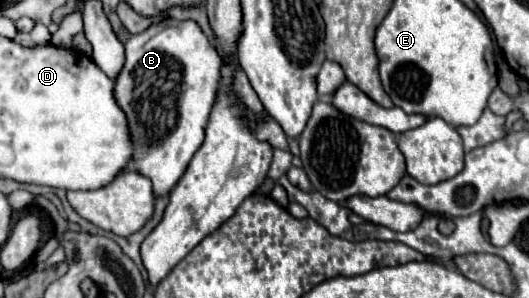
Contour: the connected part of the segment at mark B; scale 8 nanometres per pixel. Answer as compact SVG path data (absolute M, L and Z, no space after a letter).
M173 18L163 20L151 24L145 32L135 34L125 42L125 64L115 78L113 96L127 116L129 134L133 142L131 166L153 182L155 198L165 196L173 190L173 186L187 170L189 160L203 144L207 118L219 86L219 68L221 68L219 54L215 52L207 36L201 32L201 28L191 20L187 22L179 22Z

